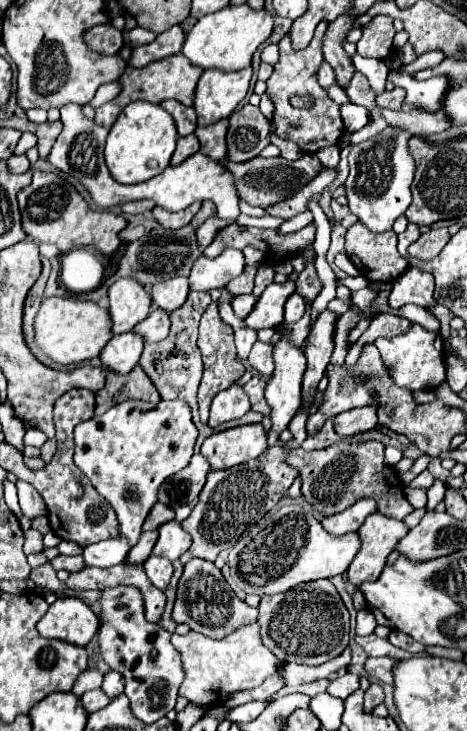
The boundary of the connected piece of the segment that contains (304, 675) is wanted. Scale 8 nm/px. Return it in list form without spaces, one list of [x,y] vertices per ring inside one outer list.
[[[347,648],[341,656],[333,658],[333,662],[325,662],[321,666],[303,666],[303,664],[285,664],[285,682],[289,686],[299,686],[305,682],[313,682],[319,678],[327,678],[331,672],[337,672],[339,668],[349,666],[351,662],[351,650]]]

